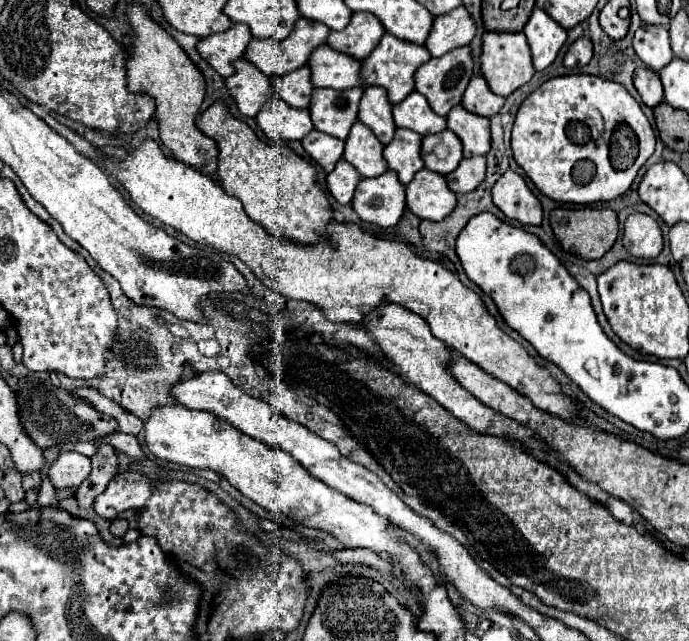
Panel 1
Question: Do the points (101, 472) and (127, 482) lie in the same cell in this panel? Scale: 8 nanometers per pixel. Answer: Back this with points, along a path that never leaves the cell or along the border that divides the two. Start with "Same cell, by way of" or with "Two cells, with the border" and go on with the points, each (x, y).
Two cells, with the border (93, 506), (96, 497), (98, 495), (101, 495), (108, 488), (108, 485), (116, 478), (116, 475), (119, 474), (120, 471)

